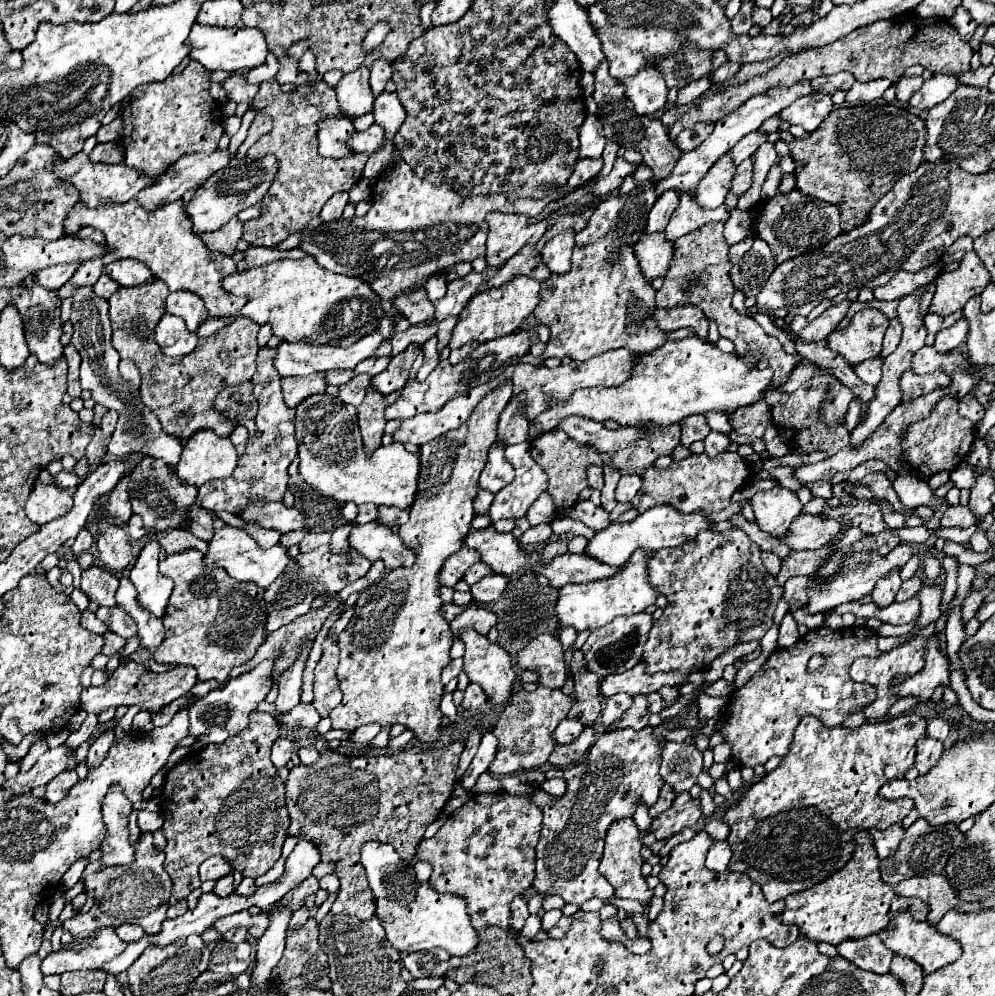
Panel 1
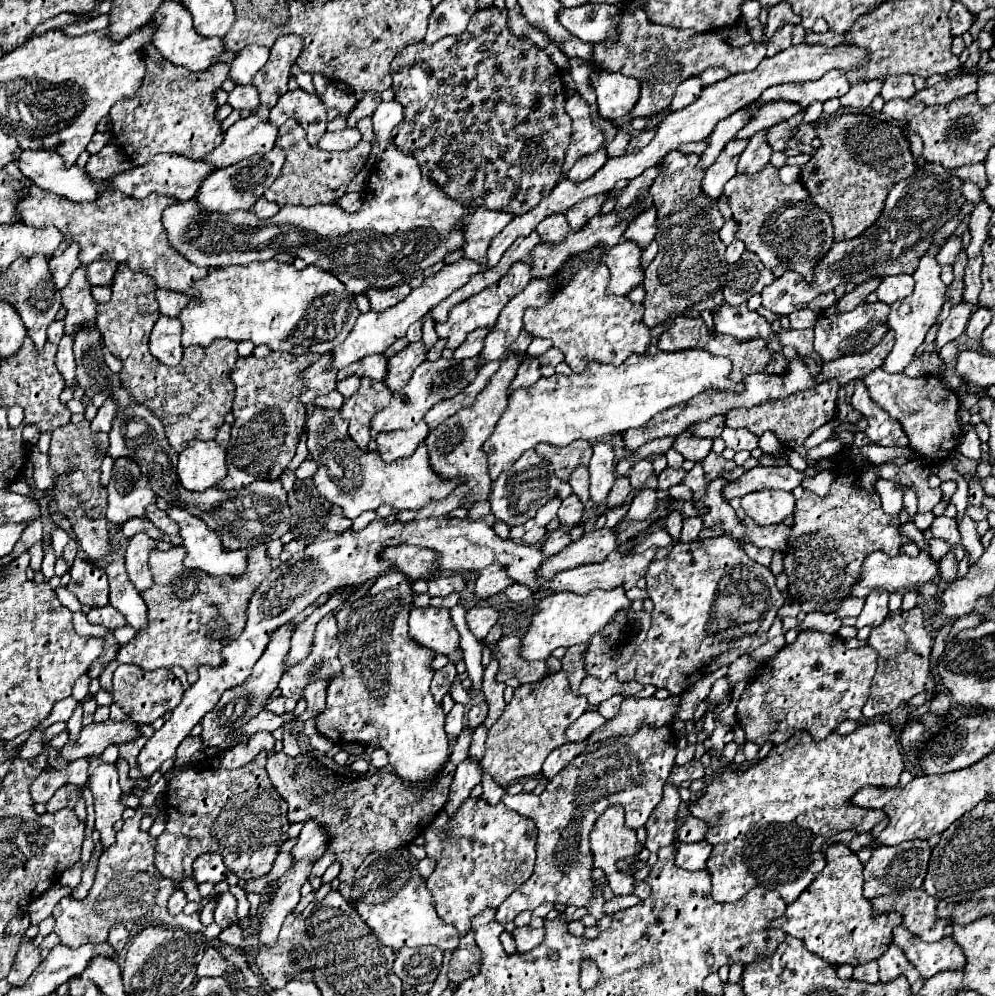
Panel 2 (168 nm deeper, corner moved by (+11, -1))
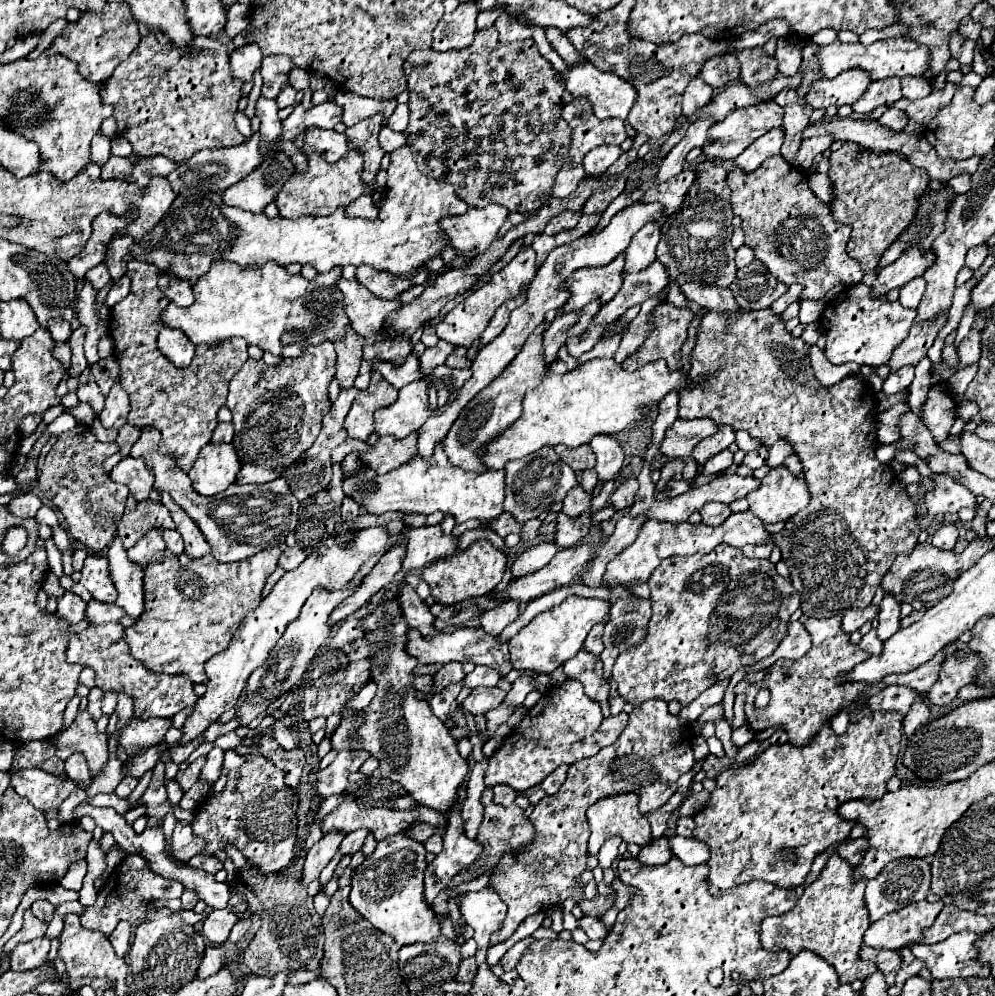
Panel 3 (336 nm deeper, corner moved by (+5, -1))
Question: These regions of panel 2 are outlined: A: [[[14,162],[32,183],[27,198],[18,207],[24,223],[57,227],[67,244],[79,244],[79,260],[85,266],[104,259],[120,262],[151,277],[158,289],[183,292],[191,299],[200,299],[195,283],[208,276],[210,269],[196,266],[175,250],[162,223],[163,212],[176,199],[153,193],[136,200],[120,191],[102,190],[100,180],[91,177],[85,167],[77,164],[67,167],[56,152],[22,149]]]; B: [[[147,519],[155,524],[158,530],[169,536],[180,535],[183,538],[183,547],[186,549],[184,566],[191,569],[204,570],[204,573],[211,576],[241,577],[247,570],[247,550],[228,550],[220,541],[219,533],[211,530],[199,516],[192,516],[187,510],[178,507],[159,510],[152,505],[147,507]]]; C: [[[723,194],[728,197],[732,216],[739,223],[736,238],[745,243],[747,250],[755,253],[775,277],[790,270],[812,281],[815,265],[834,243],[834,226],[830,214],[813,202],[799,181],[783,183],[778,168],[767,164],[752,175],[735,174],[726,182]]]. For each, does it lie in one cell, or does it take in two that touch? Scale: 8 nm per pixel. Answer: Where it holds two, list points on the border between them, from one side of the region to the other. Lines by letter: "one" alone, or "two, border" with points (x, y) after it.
A: two, border (32, 184), (34, 183), (42, 189), (47, 189), (75, 202), (93, 201), (101, 189)
B: two, border (166, 510), (166, 513), (179, 527), (180, 534)
C: one

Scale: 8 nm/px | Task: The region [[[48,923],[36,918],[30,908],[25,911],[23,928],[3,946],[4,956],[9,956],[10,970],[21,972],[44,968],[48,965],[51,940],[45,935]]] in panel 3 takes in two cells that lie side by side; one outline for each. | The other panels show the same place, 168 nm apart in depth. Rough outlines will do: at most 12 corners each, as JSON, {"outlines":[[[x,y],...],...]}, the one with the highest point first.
{"outlines":[[[30,908],[23,928],[3,946],[2,957],[10,956],[18,944],[46,936],[48,923],[36,918]],[[48,936],[18,944],[9,956],[10,970],[48,965]]]}

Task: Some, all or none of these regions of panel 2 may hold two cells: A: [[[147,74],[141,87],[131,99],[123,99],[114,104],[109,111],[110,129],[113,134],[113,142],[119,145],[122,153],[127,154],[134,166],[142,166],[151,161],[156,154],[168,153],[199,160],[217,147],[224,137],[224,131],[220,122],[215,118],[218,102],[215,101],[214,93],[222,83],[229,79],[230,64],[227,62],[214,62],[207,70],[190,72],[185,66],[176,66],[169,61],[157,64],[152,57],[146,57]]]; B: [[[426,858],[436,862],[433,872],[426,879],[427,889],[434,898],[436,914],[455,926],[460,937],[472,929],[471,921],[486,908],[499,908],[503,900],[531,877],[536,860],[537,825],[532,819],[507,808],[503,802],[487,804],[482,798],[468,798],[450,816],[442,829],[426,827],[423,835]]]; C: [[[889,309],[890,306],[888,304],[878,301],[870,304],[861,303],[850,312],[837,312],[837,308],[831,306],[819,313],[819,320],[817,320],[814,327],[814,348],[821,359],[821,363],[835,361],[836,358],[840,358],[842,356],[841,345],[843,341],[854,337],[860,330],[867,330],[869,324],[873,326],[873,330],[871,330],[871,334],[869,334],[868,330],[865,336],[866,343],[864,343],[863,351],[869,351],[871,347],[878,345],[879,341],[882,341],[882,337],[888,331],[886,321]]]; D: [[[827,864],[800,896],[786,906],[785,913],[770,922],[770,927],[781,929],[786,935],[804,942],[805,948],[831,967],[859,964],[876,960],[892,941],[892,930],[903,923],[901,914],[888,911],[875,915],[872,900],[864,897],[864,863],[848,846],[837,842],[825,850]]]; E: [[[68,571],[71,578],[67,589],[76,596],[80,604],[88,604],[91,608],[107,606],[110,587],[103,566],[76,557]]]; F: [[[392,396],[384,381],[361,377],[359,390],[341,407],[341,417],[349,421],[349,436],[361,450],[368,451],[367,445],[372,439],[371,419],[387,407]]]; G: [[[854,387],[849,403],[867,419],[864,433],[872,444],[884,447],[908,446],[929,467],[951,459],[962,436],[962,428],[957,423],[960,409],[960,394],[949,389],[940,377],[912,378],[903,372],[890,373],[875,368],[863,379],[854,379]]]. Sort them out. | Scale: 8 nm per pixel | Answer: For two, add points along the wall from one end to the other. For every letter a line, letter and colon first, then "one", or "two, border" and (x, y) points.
A: one
B: one
C: one
D: one
E: one
F: one
G: two, border (863, 379), (862, 382), (869, 396), (900, 425), (902, 432), (908, 439), (908, 445)

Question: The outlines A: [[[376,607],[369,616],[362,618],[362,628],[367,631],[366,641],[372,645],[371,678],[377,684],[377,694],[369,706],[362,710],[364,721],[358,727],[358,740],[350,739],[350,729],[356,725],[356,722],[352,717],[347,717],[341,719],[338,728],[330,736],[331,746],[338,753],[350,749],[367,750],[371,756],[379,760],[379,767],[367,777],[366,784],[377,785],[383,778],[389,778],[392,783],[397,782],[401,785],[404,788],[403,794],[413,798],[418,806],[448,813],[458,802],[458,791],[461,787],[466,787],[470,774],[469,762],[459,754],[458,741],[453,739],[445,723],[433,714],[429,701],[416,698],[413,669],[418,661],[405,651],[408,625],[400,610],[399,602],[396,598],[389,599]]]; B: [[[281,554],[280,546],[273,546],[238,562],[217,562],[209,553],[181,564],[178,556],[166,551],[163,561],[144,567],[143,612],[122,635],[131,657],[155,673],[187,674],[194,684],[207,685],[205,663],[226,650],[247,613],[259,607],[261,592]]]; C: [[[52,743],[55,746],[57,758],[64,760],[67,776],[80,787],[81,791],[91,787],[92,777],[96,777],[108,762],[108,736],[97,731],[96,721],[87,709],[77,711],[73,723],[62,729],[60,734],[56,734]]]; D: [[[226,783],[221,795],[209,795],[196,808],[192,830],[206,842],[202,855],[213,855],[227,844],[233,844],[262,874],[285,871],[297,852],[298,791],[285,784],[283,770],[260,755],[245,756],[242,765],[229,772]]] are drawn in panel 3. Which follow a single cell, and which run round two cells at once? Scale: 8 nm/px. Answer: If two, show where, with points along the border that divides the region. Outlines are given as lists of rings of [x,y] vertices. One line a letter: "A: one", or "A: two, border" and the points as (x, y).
A: one
B: one
C: two, border (64, 761), (72, 753), (79, 752), (86, 761), (91, 777)
D: one

